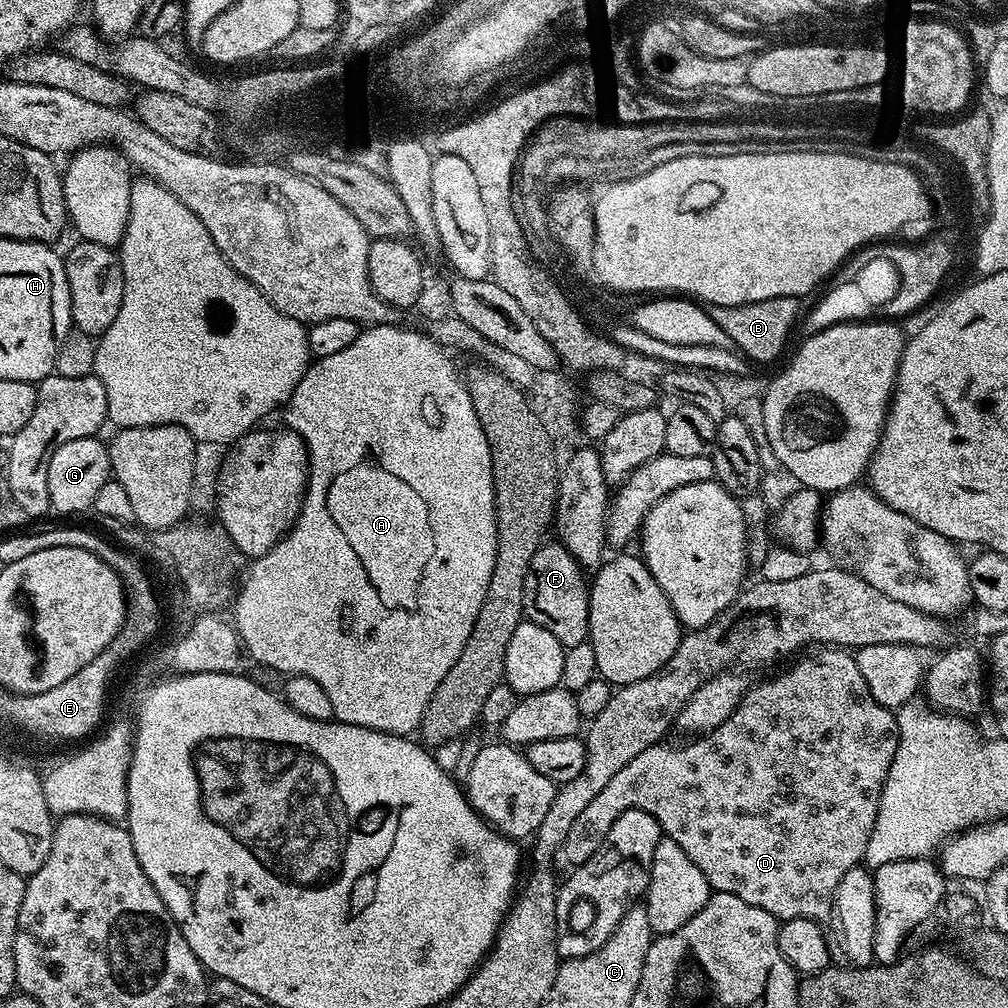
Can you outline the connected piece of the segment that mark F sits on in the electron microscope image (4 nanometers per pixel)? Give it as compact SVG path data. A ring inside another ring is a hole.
M545 542L536 551L534 558L530 558L524 587L524 615L531 623L542 626L542 630L550 630L550 634L558 638L564 649L573 648L588 640L589 591L585 569L567 552L564 545Z

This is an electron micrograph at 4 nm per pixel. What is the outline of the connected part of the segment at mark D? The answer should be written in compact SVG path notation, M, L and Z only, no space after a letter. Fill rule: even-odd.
M836 646L816 650L813 656L798 661L793 668L778 673L773 680L764 680L757 688L756 685L749 687L740 704L726 718L726 722L722 722L722 726L718 726L713 732L689 739L692 741L685 748L668 744L669 742L655 744L642 750L638 758L622 766L622 770L618 770L618 774L610 778L610 783L586 805L586 810L582 810L582 814L578 814L578 819L570 826L564 839L563 859L565 856L572 866L589 860L598 846L602 846L606 834L610 834L610 826L614 826L614 822L618 822L618 818L626 814L626 810L637 808L654 817L660 824L661 833L667 839L678 842L682 850L686 850L690 862L694 862L694 866L702 870L712 892L734 894L742 898L742 902L750 902L750 906L762 906L762 910L774 914L780 922L794 918L827 921L827 916L831 917L834 912L838 882L846 878L846 870L857 867L863 861L866 842L870 842L870 834L874 830L882 786L886 782L890 762L894 762L894 750L898 750L899 737L896 712L874 702L874 694L870 694L870 686L866 686L866 678L862 678L862 670L858 670L855 655Z

